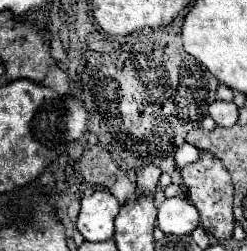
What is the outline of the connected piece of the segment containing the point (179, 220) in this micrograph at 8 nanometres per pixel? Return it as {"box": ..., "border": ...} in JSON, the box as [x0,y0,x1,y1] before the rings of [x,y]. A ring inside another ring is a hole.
{"box":[157,197,199,235],"border":[[[169,197],[159,205],[157,227],[169,235],[189,235],[199,225],[199,213],[187,197]]]}

